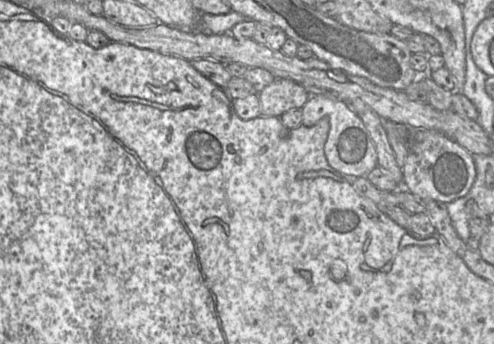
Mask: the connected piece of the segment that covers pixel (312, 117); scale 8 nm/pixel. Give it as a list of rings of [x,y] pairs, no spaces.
[[[310,96],[301,108],[302,125],[311,127],[324,117],[329,119],[329,133],[324,145],[328,164],[336,171],[350,176],[367,176],[377,167],[377,152],[371,136],[360,117],[343,101],[325,96]]]

